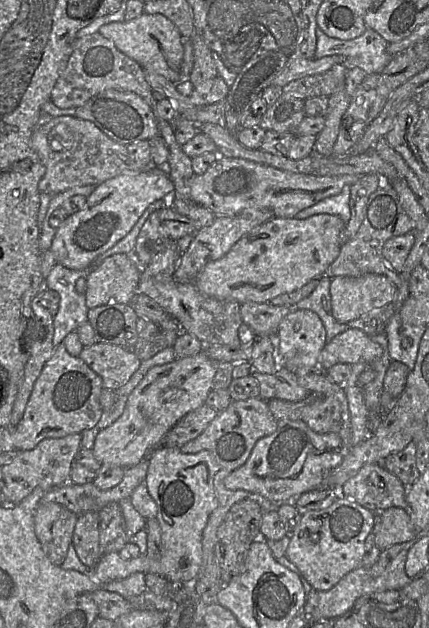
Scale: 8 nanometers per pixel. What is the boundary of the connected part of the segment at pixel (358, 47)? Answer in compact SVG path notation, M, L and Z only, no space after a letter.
M317 27L316 39L315 58L319 59L327 56L339 55L345 59L345 64L347 64L348 67L359 67L367 75L380 74L393 57L387 52L388 42L370 28L367 28L365 32L357 38L342 40L327 36Z

